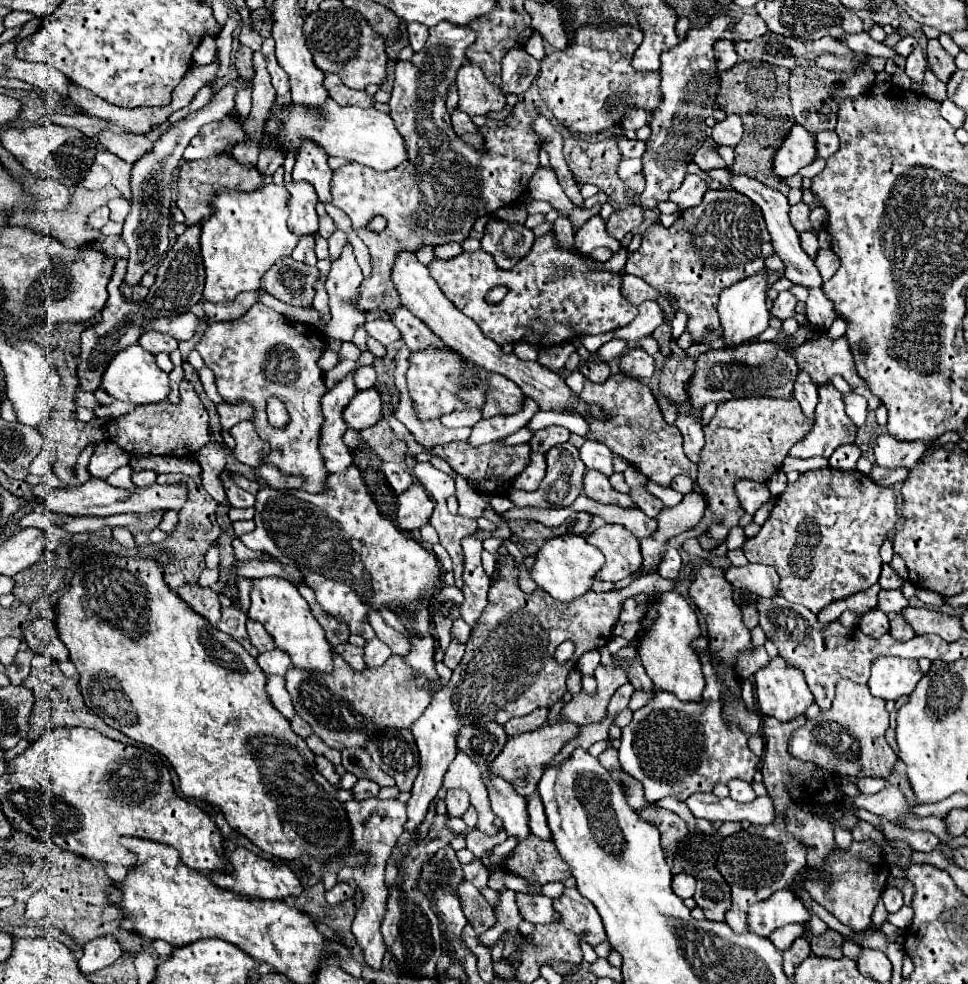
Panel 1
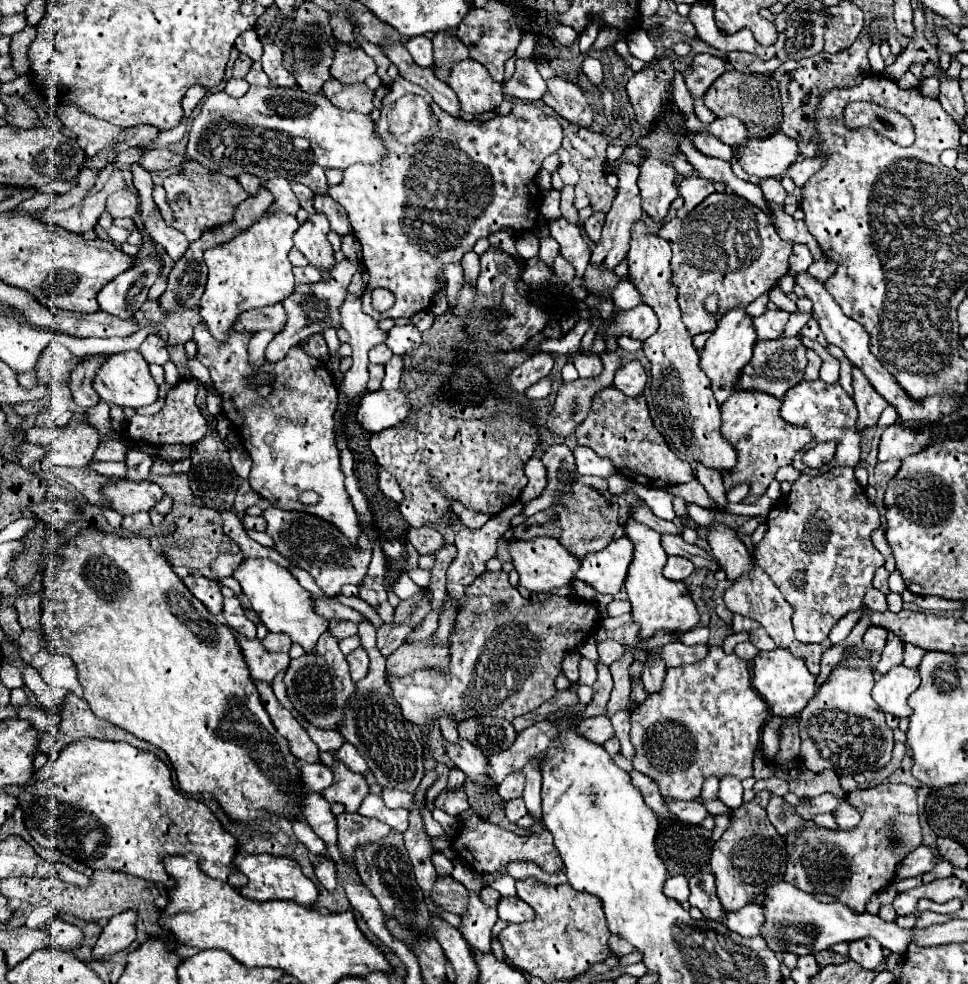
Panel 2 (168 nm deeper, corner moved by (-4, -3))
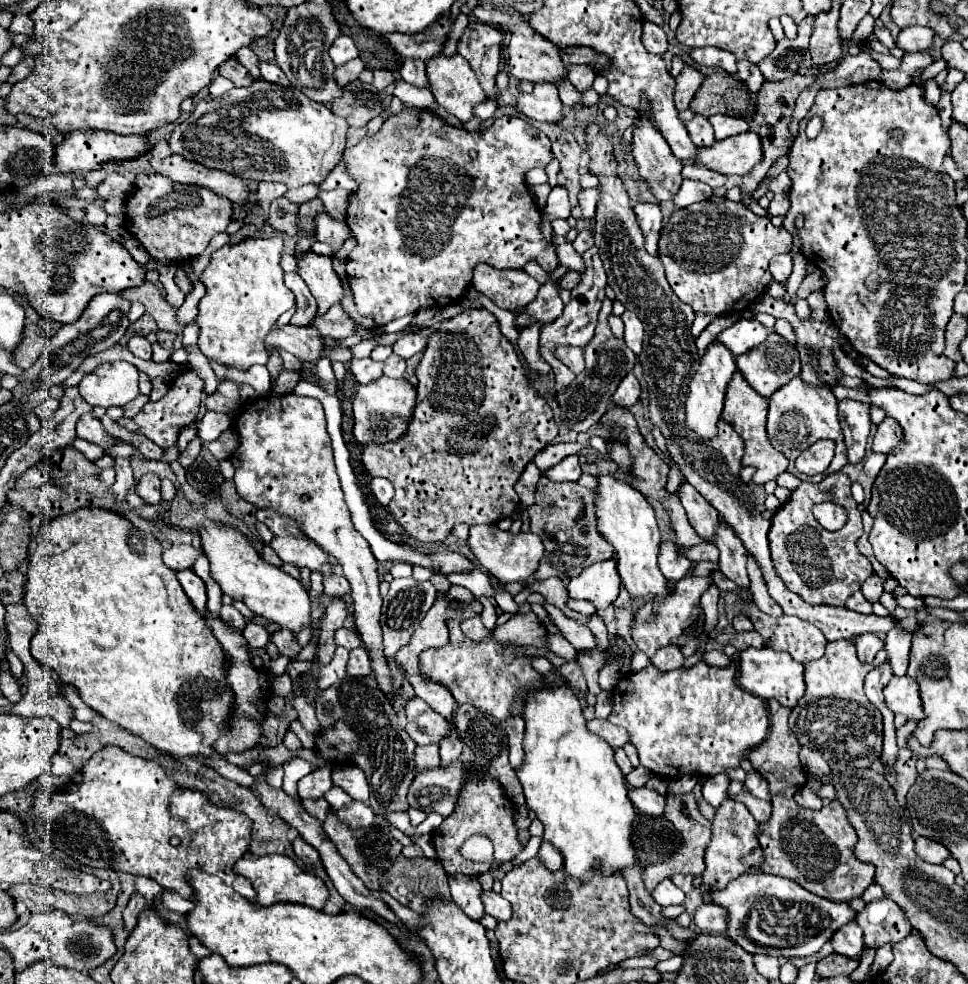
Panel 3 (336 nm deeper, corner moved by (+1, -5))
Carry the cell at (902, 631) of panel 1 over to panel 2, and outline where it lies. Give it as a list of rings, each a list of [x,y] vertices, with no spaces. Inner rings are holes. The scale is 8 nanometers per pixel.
[[[893,638],[887,642],[881,660],[877,662],[877,674],[883,674],[891,670],[893,666],[899,666],[903,662],[903,642],[899,638]]]

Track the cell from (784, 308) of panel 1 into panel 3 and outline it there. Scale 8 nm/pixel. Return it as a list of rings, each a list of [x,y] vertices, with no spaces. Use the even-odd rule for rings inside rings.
[[[742,318],[742,320],[738,320],[734,326],[726,328],[726,330],[718,336],[718,340],[724,342],[724,346],[728,346],[734,356],[740,356],[740,354],[748,352],[750,348],[762,344],[772,330],[774,330],[774,328],[766,328],[766,326],[760,324],[756,318],[752,318],[752,320]]]

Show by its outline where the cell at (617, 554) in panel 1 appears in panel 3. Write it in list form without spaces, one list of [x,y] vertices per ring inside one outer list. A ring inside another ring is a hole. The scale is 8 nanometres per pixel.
[[[604,560],[586,566],[576,578],[568,582],[570,598],[590,600],[598,610],[608,608],[620,590],[620,576],[616,570],[616,560]]]

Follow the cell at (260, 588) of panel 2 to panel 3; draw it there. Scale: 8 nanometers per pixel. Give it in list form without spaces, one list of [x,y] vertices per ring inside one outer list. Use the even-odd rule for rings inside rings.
[[[206,522],[200,536],[204,554],[212,566],[210,576],[220,584],[224,594],[232,596],[234,600],[242,600],[252,612],[264,616],[268,622],[280,624],[280,628],[288,628],[292,634],[298,634],[304,626],[312,626],[312,606],[308,590],[278,566],[264,562],[244,534],[230,526]]]

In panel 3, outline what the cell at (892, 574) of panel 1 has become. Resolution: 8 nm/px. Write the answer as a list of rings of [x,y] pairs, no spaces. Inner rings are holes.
[[[872,574],[864,584],[862,584],[862,594],[870,600],[870,602],[878,602],[880,594],[884,592],[884,580],[876,574]]]

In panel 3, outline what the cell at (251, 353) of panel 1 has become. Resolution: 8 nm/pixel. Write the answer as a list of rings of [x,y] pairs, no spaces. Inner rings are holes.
[[[286,394],[282,398],[258,398],[242,408],[234,428],[240,444],[230,456],[230,462],[236,468],[234,484],[240,498],[252,502],[256,508],[270,508],[280,516],[294,520],[304,536],[312,538],[318,546],[336,558],[352,586],[350,596],[354,602],[354,622],[372,658],[372,672],[390,698],[390,670],[382,654],[382,630],[378,622],[382,608],[382,598],[378,592],[378,560],[350,520],[350,510],[346,506],[334,466],[332,440],[326,432],[322,404],[316,398],[294,394]],[[302,494],[308,494],[310,500],[302,502]]]

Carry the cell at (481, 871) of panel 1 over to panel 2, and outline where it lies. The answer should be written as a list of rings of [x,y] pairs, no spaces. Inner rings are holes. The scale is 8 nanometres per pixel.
[[[433,852],[433,866],[439,874],[451,874],[451,870],[453,870],[451,860],[445,858],[441,852]]]

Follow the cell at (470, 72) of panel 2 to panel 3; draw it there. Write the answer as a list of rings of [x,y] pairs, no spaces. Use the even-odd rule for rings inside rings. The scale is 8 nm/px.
[[[460,54],[452,58],[430,58],[426,62],[426,74],[438,104],[462,122],[468,122],[474,114],[474,108],[486,100],[486,92],[480,86],[480,80],[468,62],[460,58]]]

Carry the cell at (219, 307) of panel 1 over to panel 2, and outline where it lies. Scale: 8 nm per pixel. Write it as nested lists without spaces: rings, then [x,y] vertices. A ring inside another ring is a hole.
[[[281,304],[269,306],[269,308],[259,308],[259,310],[249,310],[239,316],[235,322],[233,330],[237,332],[259,332],[259,330],[269,330],[269,332],[281,332],[285,328],[287,314]]]

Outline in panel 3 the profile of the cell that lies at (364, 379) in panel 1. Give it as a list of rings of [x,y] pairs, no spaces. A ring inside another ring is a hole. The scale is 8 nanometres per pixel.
[[[372,358],[352,360],[350,370],[360,384],[370,384],[382,376],[382,362],[374,362]]]

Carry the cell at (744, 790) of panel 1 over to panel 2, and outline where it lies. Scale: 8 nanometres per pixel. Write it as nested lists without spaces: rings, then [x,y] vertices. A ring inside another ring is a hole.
[[[723,776],[719,780],[719,790],[717,790],[717,798],[729,806],[731,810],[739,808],[743,804],[743,786],[741,780],[735,776]]]

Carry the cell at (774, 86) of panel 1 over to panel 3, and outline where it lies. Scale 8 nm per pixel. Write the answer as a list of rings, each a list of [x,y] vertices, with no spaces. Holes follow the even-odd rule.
[[[728,72],[710,74],[690,102],[690,110],[702,116],[726,114],[752,120],[756,114],[756,98],[740,78]]]

